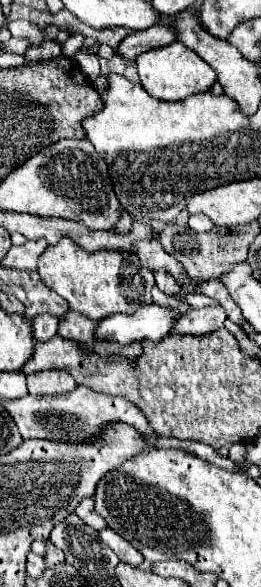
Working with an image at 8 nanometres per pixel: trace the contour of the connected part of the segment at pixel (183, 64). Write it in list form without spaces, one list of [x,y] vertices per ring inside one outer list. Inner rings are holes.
[[[172,42],[164,48],[144,52],[136,58],[136,64],[138,64],[138,74],[140,74],[140,84],[144,86],[144,90],[150,96],[166,100],[166,102],[178,102],[190,94],[208,92],[212,84],[216,82],[216,72],[196,52],[188,50],[180,42]]]

